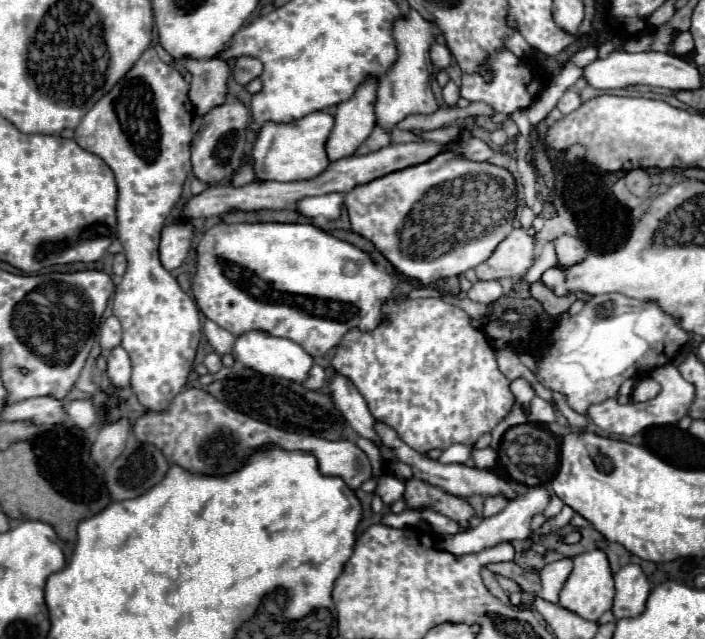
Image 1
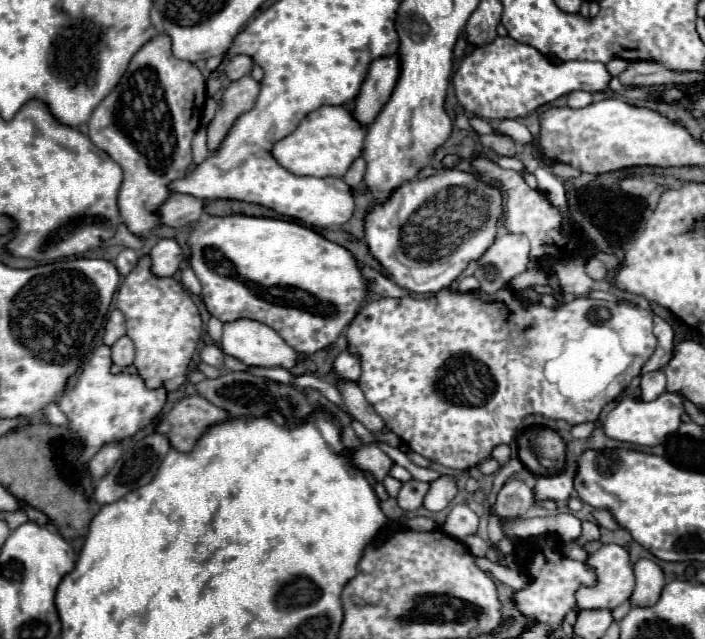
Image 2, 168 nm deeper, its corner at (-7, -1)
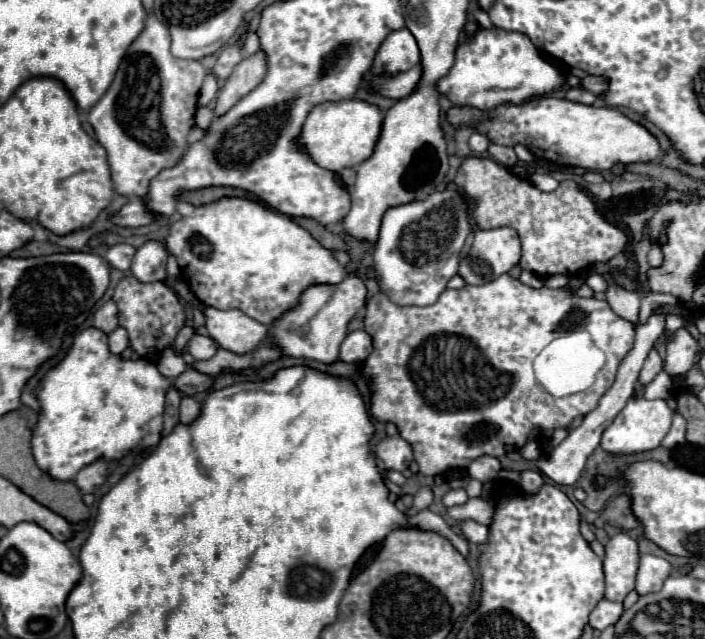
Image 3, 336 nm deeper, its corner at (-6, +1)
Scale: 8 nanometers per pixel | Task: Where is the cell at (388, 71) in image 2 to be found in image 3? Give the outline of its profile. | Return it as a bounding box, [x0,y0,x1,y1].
[370,28,420,76]

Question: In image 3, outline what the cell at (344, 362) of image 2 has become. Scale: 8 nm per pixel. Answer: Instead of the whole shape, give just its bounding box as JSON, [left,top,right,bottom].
[340,330,372,364]

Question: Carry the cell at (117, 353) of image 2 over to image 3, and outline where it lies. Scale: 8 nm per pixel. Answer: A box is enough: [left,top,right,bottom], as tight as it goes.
[108,328,130,354]

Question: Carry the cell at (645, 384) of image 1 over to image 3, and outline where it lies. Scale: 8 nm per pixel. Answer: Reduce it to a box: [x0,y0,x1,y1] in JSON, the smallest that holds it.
[640,350,662,386]

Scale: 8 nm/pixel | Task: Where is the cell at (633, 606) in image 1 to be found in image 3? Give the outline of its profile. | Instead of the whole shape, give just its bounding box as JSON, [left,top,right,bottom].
[636,554,672,596]

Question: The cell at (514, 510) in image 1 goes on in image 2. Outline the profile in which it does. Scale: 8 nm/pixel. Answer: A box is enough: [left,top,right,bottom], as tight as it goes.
[535,462,577,502]

